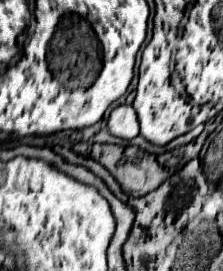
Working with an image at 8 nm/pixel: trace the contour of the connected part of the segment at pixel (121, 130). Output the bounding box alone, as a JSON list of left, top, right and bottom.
[108,105,138,139]

